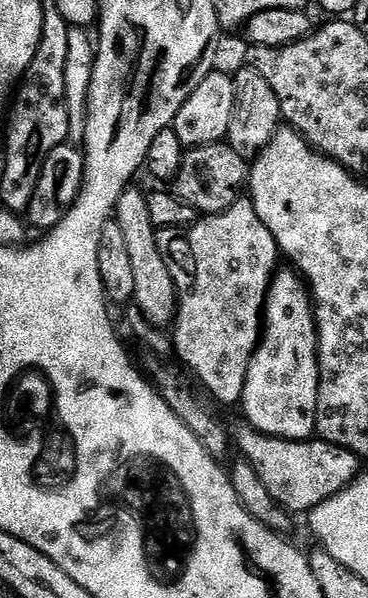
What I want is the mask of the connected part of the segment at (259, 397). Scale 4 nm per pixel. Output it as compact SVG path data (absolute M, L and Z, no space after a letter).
M278 270L265 298L265 313L261 339L247 369L247 381L243 385L240 410L245 410L244 422L259 433L284 439L311 439L317 430L319 409L319 385L321 370L317 364L317 322L313 316L311 292L296 270Z

